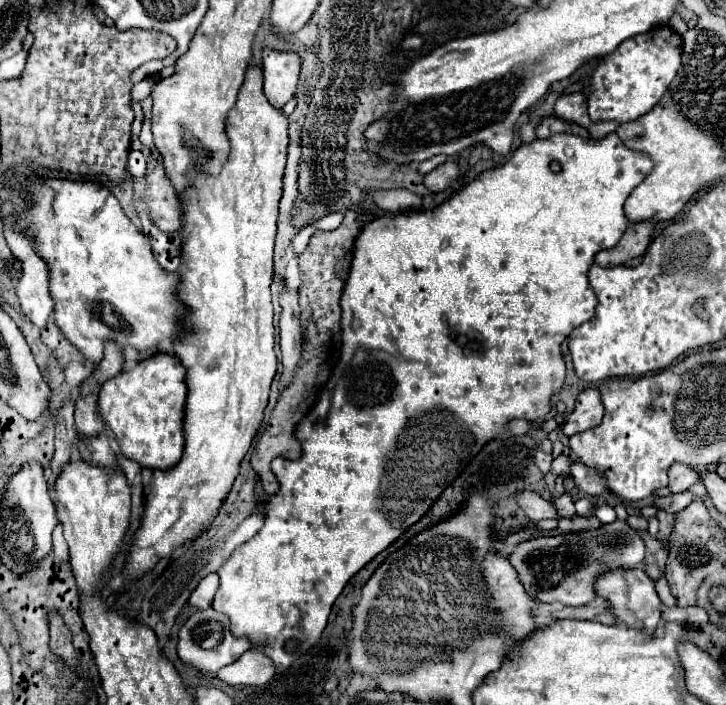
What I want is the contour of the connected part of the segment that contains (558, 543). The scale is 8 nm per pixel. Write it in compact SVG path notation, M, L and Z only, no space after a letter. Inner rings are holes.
M617 519L611 525L585 529L573 535L529 539L509 555L509 561L513 561L521 583L535 599L543 603L559 601L563 605L581 607L595 601L595 581L601 575L615 569L635 569L643 563L647 549L641 535L643 531Z

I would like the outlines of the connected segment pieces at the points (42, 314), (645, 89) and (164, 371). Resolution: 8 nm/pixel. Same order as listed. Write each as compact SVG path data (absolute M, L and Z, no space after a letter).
M3 217L1 221L11 253L23 261L23 277L15 287L21 309L35 325L45 325L55 305L49 293L49 267L41 257L35 255L25 235L15 229L15 217Z
M661 27L661 31L649 31L649 35L637 35L637 39L627 39L609 55L609 59L601 59L601 63L595 67L595 75L591 79L593 91L589 97L589 117L591 121L635 121L641 115L649 113L665 95L669 89L673 77L677 75L677 69L681 67L681 35L667 27Z
M159 353L109 379L101 387L97 415L115 433L119 449L127 459L149 469L169 469L183 453L185 397L185 367L175 355Z

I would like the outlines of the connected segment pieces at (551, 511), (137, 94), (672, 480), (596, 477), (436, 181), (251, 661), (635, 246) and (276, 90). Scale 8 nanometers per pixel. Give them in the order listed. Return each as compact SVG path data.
M531 491L519 493L519 507L525 511L525 515L533 523L539 523L543 519L555 519L555 521L561 519L559 511L555 509L555 505L551 501L545 501L543 497L539 497L537 493L531 493Z
M143 79L141 83L137 83L137 85L133 87L133 91L131 91L131 95L133 95L133 99L141 103L143 99L147 99L147 97L151 97L151 91L155 89L155 85L157 85L157 79Z
M673 463L669 467L669 489L671 489L671 493L687 491L697 481L701 481L701 473L697 467L685 465L685 463Z
M573 461L571 463L571 477L575 481L575 485L585 493L585 495L601 495L607 491L607 481L605 475L595 469L595 467L587 467L581 461Z
M445 161L435 171L427 173L423 183L431 191L445 191L449 187L449 183L457 179L457 175L459 175L459 165L455 161Z
M245 651L235 663L223 667L217 677L227 685L265 685L275 673L269 657L257 651Z
M651 221L633 223L615 247L603 249L595 255L595 263L601 267L617 267L629 259L641 257L645 253L645 249L649 247L651 237L653 237L653 223Z
M263 51L265 95L275 109L281 109L293 95L299 79L299 57L295 53Z

